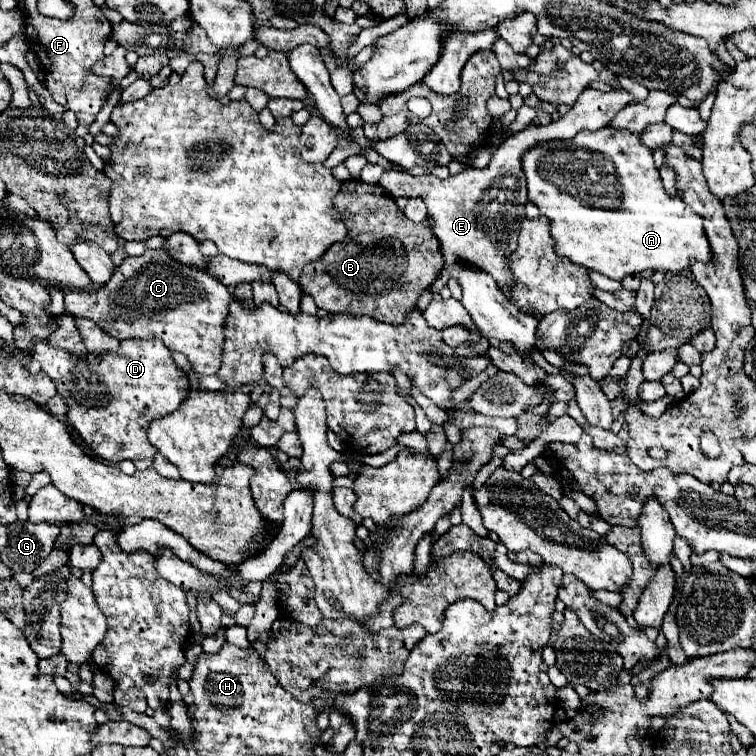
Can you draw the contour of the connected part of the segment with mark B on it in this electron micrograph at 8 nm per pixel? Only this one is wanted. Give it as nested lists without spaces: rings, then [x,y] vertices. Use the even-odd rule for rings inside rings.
[[[351,178],[341,184],[341,190],[333,198],[333,206],[341,212],[341,220],[347,226],[347,238],[339,244],[333,244],[319,260],[307,264],[301,272],[299,286],[305,294],[309,294],[319,308],[327,312],[345,312],[351,316],[371,316],[379,322],[401,324],[411,308],[415,308],[417,298],[425,288],[433,284],[433,280],[443,270],[443,256],[439,256],[439,244],[431,232],[431,224],[411,222],[403,210],[395,204],[379,184],[365,184],[357,178]]]

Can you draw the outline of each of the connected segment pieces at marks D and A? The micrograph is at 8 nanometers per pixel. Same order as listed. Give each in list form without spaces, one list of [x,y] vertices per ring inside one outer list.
[[[129,338],[129,340],[121,340],[119,350],[115,352],[87,352],[81,358],[63,348],[37,344],[33,358],[41,362],[43,372],[53,380],[53,384],[57,386],[57,392],[65,398],[65,404],[69,406],[69,412],[67,412],[69,424],[79,432],[83,442],[103,462],[119,464],[121,460],[131,460],[137,466],[137,470],[145,470],[153,464],[155,448],[151,448],[151,442],[147,440],[149,422],[175,412],[175,408],[189,394],[187,374],[175,366],[171,358],[171,350],[161,340]]]
[[[607,126],[607,128],[601,128],[599,132],[581,132],[577,134],[573,140],[549,140],[549,142],[543,142],[543,144],[537,144],[533,146],[531,150],[527,150],[521,158],[523,162],[523,172],[525,172],[525,178],[527,178],[527,196],[529,196],[529,202],[533,202],[541,216],[549,218],[551,222],[551,236],[553,236],[553,242],[555,242],[555,252],[557,256],[567,256],[571,262],[575,264],[581,264],[589,270],[595,270],[607,278],[613,278],[613,280],[623,280],[627,274],[639,274],[643,270],[663,270],[663,272],[681,272],[681,270],[687,270],[689,268],[689,258],[695,258],[699,262],[707,262],[711,260],[711,248],[707,244],[707,236],[703,232],[703,218],[699,214],[695,214],[683,200],[679,200],[677,196],[669,198],[663,190],[663,184],[661,184],[661,176],[657,172],[657,168],[653,166],[653,150],[649,150],[643,142],[641,142],[641,136],[639,134],[633,134],[633,132],[625,132],[621,128],[613,128],[613,126]]]

